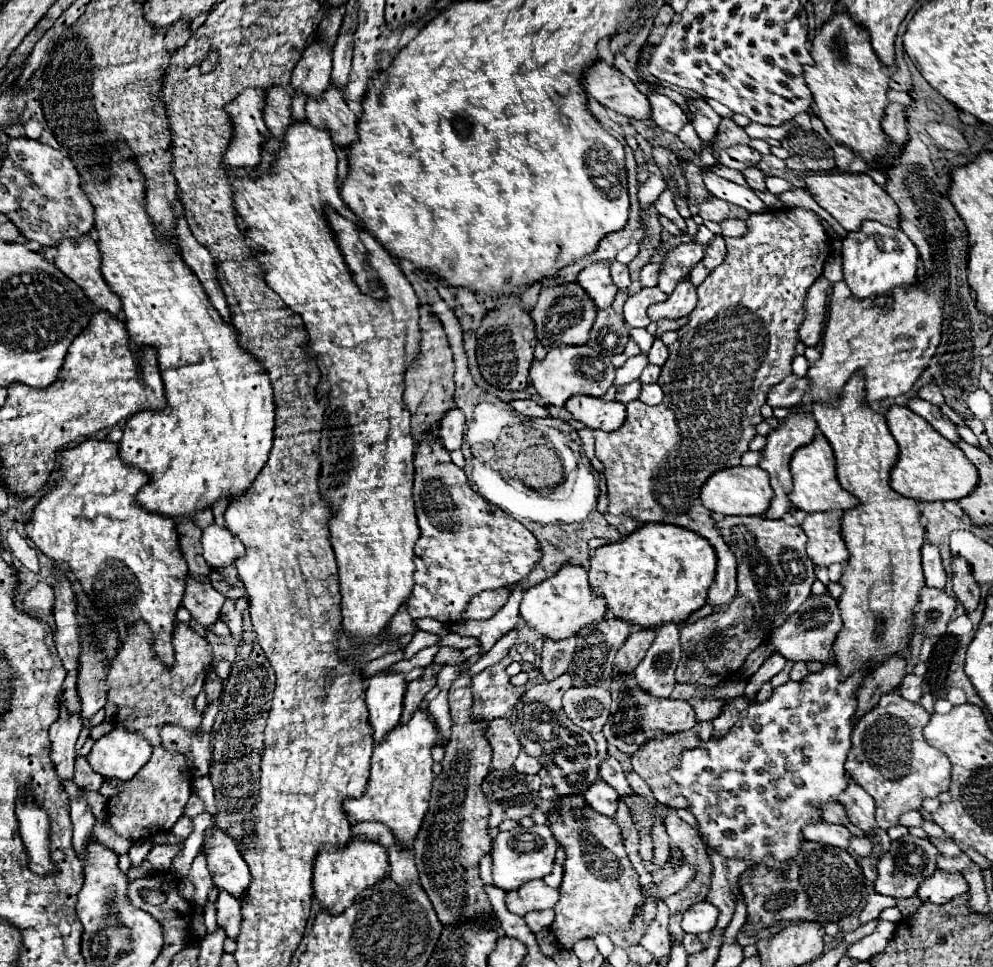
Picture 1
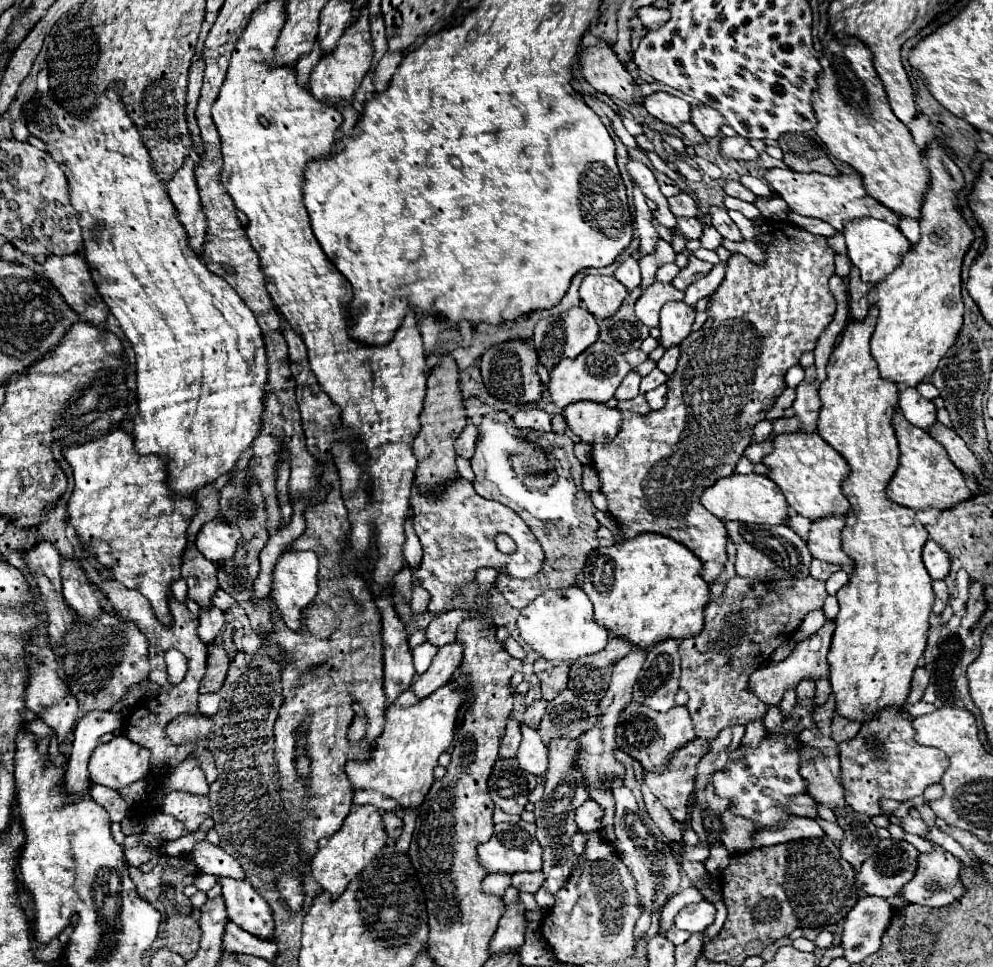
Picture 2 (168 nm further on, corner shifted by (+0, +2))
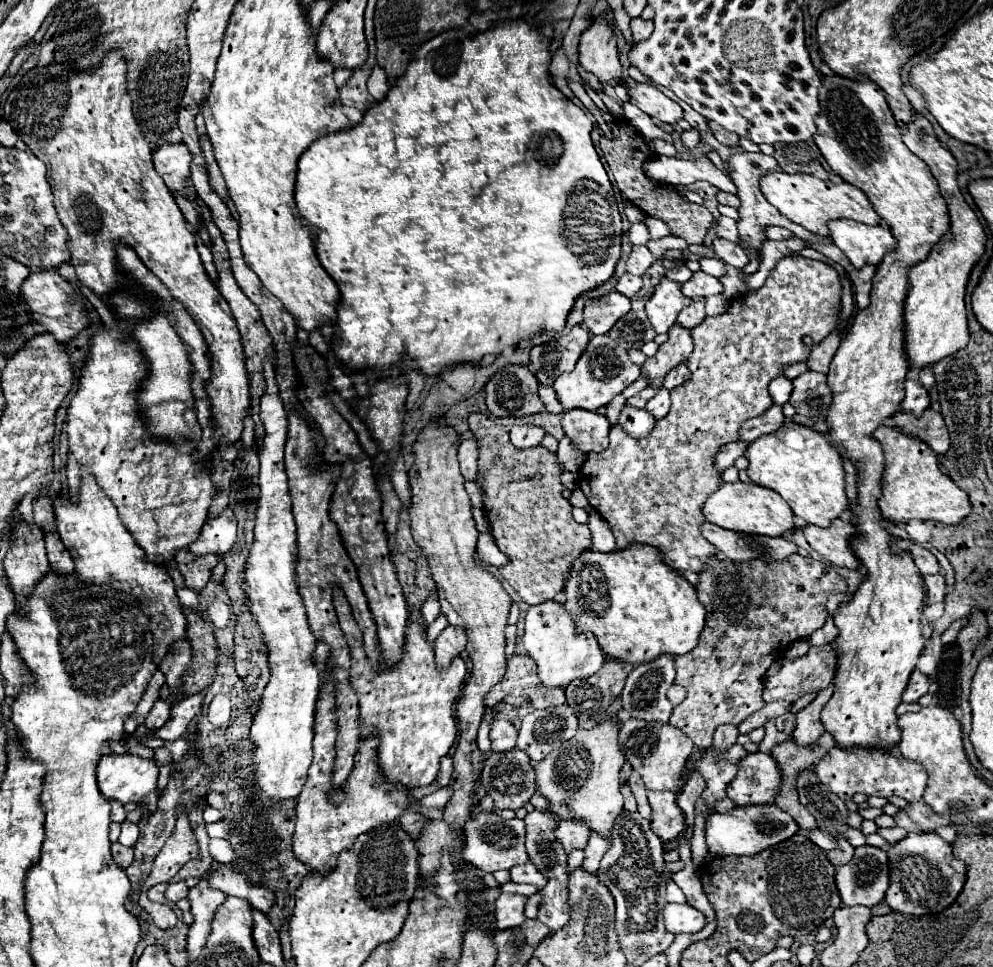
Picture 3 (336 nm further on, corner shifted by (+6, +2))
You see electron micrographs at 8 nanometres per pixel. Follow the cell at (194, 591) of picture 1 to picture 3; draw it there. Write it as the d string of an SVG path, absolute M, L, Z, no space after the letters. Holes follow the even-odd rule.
M180 550L174 560L176 560L176 566L178 566L180 574L186 580L186 586L194 592L200 592L208 584L210 576L212 576L212 570L218 562L218 558L214 554L194 556L188 550Z

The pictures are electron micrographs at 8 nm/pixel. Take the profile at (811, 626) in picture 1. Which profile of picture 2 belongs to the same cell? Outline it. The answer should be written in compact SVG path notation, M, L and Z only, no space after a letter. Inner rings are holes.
M826 622L816 634L812 634L808 640L796 644L796 648L792 650L792 654L784 660L784 662L768 661L756 669L756 672L750 676L750 688L752 692L766 704L766 706L774 706L780 704L784 698L784 692L788 688L796 688L798 682L802 682L802 678L828 678L828 662L826 662L826 654L830 648L830 640L834 634L834 622Z

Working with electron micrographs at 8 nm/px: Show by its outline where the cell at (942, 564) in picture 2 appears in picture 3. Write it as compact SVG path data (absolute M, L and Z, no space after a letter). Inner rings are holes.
M896 540L894 542L894 548L896 550L910 550L912 552L912 558L914 558L914 562L918 566L918 570L924 576L926 574L938 574L940 572L940 564L938 564L936 556L930 550L926 550L924 546L920 546L920 544L912 542L912 540Z

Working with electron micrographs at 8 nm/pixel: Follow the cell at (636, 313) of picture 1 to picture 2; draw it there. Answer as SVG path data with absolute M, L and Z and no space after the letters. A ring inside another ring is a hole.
M654 282L650 288L646 288L642 292L642 296L636 302L634 310L636 310L636 316L648 328L654 328L654 326L658 326L658 314L662 310L662 306L666 302L680 302L680 300L684 300L684 292L676 290L672 284Z

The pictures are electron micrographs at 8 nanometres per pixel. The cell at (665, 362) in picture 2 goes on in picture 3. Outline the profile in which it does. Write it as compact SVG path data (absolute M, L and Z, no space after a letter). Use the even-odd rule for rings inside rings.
M678 364L676 368L672 368L670 370L670 374L666 374L664 376L664 386L670 390L670 388L676 388L676 386L680 386L684 380L688 380L688 368L684 366L684 364Z

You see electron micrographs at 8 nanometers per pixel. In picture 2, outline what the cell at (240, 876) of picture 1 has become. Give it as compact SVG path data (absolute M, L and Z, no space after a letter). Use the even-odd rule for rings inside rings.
M220 878L222 896L226 900L228 916L242 930L254 934L262 940L274 938L274 920L270 906L264 898L252 888L250 882L240 882L232 878Z

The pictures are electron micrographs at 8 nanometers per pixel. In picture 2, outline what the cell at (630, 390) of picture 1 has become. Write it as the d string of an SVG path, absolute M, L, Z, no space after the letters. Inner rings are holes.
M638 394L634 400L628 400L628 402L618 402L618 410L620 410L620 412L630 410L630 412L634 412L634 414L644 416L644 414L648 414L648 412L650 412L650 406L648 406L648 402L646 402L644 394Z

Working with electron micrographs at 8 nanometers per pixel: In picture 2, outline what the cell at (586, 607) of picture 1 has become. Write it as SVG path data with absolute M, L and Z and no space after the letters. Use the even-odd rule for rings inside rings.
M576 586L566 588L566 590L542 592L530 606L526 606L520 612L518 630L520 630L522 640L554 666L558 664L572 666L582 656L602 652L610 636L608 630L604 630L600 624L594 622L592 602Z

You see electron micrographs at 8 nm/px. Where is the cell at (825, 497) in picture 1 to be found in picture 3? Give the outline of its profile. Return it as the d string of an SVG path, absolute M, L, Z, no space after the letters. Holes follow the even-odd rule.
M786 422L780 430L752 442L744 456L750 460L750 480L778 492L790 504L792 512L808 524L826 528L848 508L844 464L840 454L830 446L826 434Z

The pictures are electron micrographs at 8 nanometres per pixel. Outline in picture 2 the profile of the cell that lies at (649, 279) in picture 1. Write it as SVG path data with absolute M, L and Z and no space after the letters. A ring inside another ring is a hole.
M664 264L656 272L656 280L660 280L660 282L672 282L672 278L676 278L678 274L680 274L680 268L676 264Z

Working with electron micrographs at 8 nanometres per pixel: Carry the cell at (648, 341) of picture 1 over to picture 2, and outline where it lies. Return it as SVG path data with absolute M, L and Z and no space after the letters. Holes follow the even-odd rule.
M598 340L588 350L584 350L576 360L570 360L570 358L560 360L560 364L554 366L554 370L550 372L552 380L550 380L548 390L552 394L554 404L560 406L560 408L566 408L568 404L580 402L580 400L606 404L614 396L616 388L620 386L620 382L624 380L624 376L628 372L640 372L640 376L646 376L646 374L650 374L654 370L654 366L656 364L652 360L646 360L640 366L630 366L620 352L612 350L606 342Z

